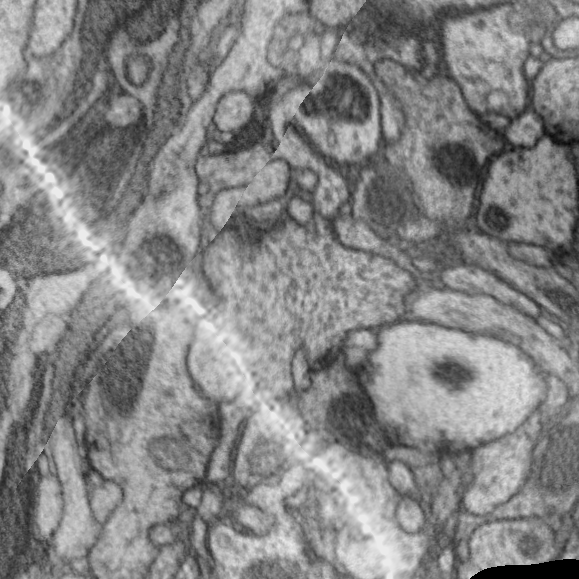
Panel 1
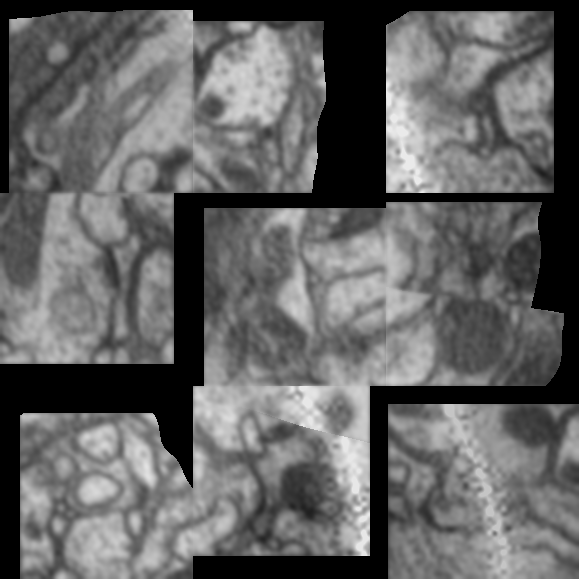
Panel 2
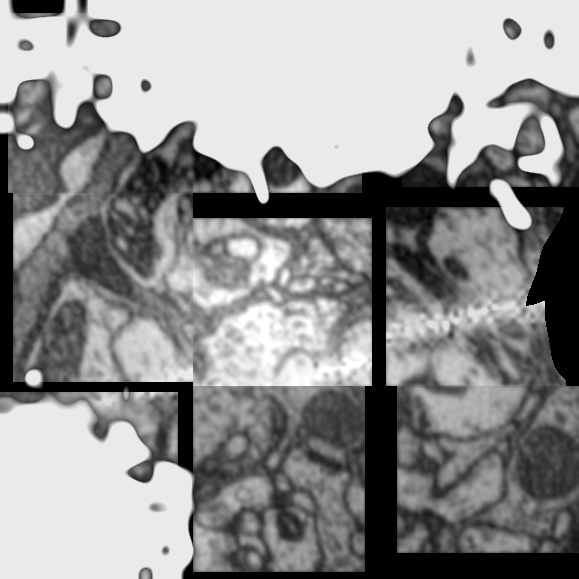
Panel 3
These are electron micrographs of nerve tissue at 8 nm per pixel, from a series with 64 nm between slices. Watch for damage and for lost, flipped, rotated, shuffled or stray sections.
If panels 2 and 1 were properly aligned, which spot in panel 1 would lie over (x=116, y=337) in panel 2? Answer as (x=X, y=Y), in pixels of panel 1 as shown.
(x=210, y=478)

